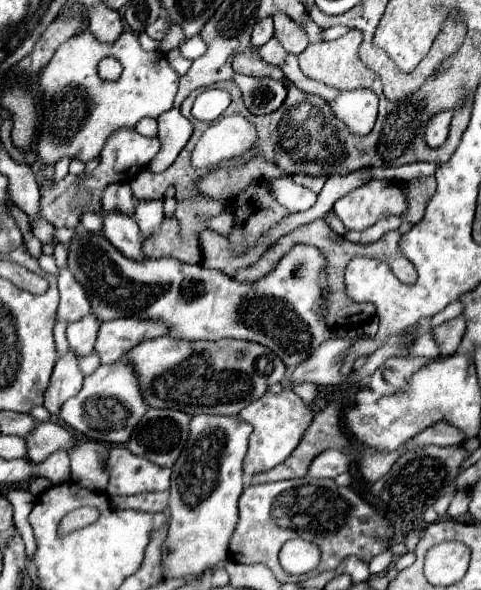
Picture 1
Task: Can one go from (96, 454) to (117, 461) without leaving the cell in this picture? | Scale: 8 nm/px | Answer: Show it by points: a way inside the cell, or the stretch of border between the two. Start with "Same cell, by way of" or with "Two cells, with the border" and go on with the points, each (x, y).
Two cells, with the border (105, 492), (109, 481), (109, 473), (105, 464), (105, 462), (107, 461), (107, 456), (109, 455), (109, 446)

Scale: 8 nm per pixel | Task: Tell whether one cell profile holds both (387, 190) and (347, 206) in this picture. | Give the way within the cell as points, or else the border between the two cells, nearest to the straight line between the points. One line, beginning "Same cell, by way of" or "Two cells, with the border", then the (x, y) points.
Same cell, by way of (350, 209)

